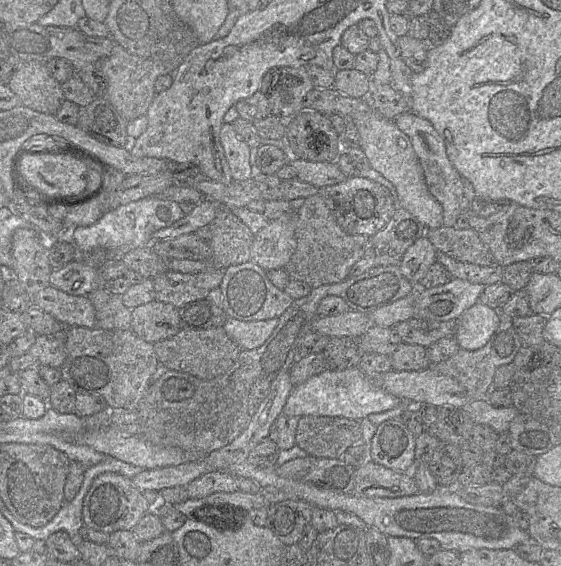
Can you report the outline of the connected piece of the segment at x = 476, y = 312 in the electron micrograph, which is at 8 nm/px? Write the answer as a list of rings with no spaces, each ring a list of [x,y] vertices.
[[[477,302],[458,318],[456,340],[465,350],[478,350],[486,345],[500,323],[500,310]]]

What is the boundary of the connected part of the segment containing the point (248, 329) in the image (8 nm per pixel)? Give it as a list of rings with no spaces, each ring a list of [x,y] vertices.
[[[227,318],[223,330],[241,350],[252,350],[262,346],[278,324],[278,318],[260,321],[241,321]]]

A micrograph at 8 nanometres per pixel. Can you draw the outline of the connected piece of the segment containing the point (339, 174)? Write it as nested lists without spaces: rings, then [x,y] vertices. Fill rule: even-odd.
[[[291,157],[288,163],[296,170],[297,179],[317,188],[335,185],[347,178],[336,162],[313,162]]]

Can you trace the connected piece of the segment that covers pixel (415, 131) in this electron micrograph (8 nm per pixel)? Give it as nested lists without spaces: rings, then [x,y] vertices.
[[[411,111],[402,113],[393,119],[397,127],[411,140],[413,149],[423,169],[424,178],[430,194],[441,204],[443,209],[443,225],[455,227],[455,223],[463,213],[464,190],[462,177],[449,160],[445,143],[432,124]]]

